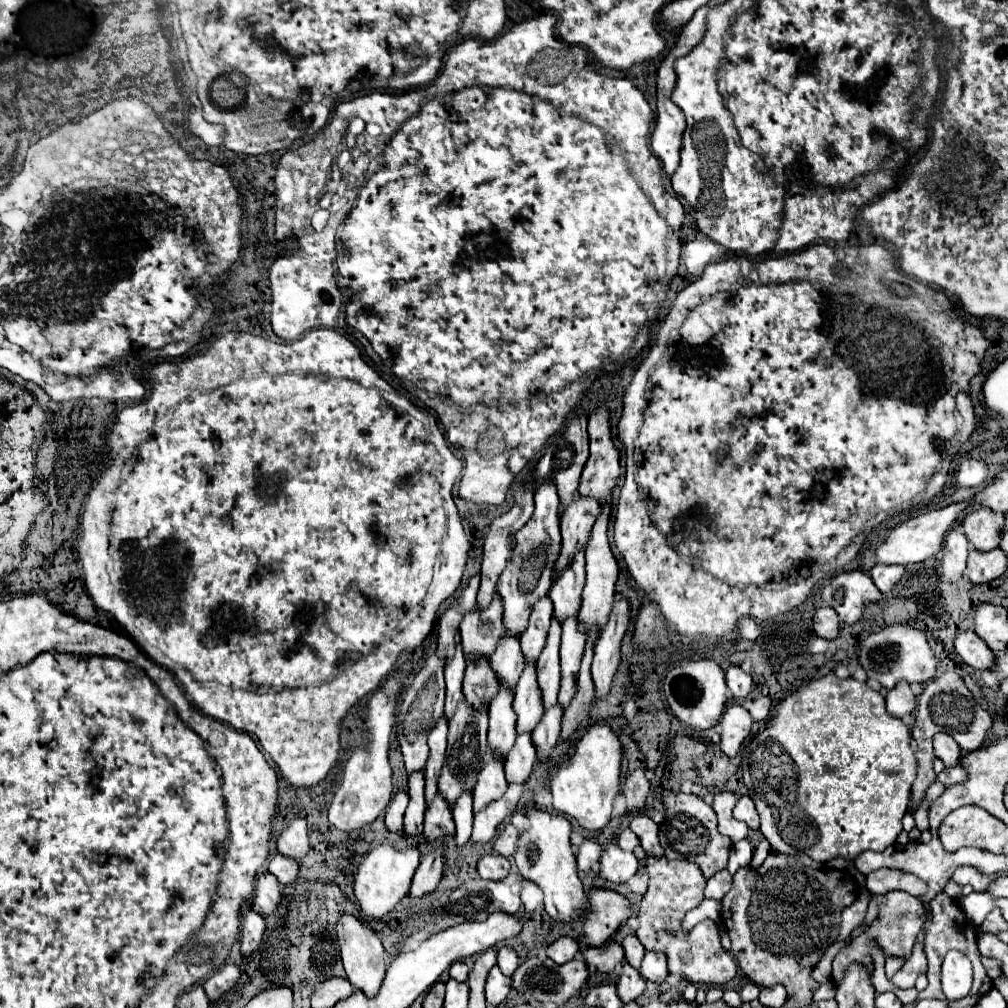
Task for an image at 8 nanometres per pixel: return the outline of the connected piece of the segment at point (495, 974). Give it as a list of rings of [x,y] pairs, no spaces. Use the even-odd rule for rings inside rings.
[[[493,966],[493,970],[489,970],[487,986],[485,986],[487,1004],[491,1004],[491,1006],[501,1004],[507,998],[509,990],[511,990],[511,978],[505,976],[499,966]]]

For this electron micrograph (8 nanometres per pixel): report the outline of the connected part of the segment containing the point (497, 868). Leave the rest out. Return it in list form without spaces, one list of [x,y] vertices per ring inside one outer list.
[[[485,854],[479,858],[477,862],[477,870],[481,874],[481,878],[487,880],[501,880],[509,874],[509,860],[499,856],[499,854]]]

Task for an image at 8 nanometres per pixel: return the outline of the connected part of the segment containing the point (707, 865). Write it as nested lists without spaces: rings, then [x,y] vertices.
[[[677,794],[675,806],[667,812],[665,820],[659,826],[659,842],[665,850],[667,860],[689,860],[699,864],[705,878],[711,878],[715,872],[723,870],[731,852],[731,838],[719,834],[717,816],[713,808],[695,794]]]

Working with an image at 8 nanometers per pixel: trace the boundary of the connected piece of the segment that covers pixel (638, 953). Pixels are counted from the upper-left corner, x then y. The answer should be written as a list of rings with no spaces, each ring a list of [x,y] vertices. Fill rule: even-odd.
[[[629,934],[629,936],[625,936],[625,940],[621,942],[621,946],[623,946],[623,950],[625,950],[625,960],[627,960],[631,966],[639,968],[639,966],[641,966],[641,960],[643,960],[643,954],[645,954],[645,948],[643,948],[643,944],[639,942],[639,938],[635,938],[633,934]]]

